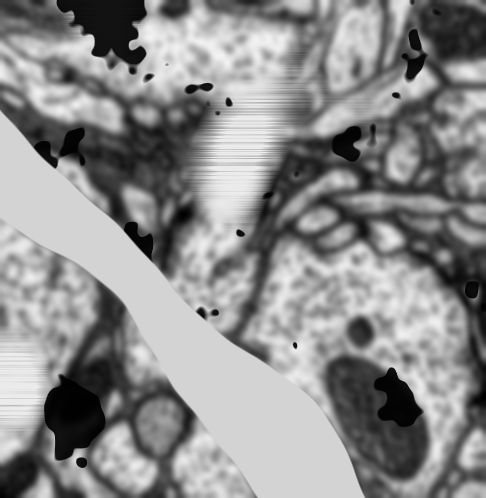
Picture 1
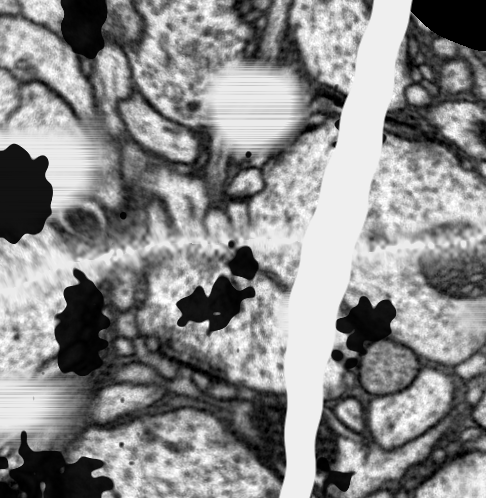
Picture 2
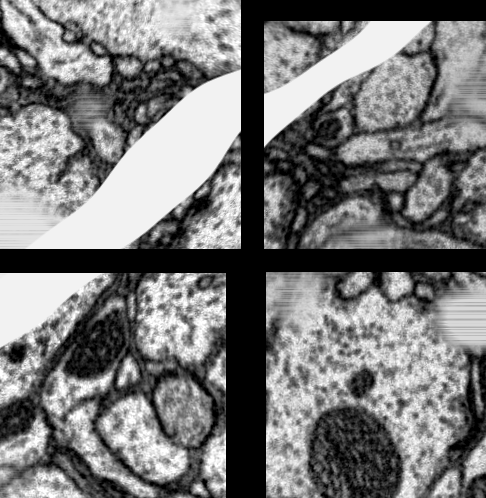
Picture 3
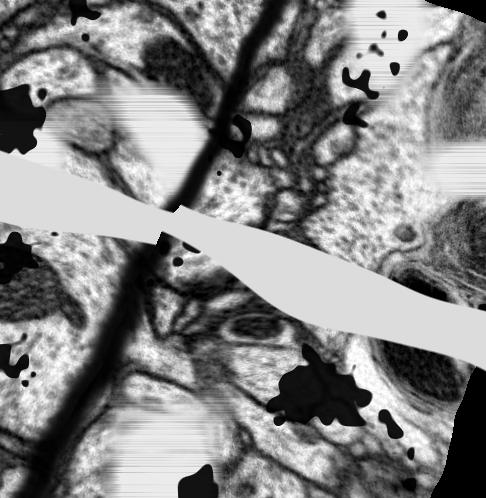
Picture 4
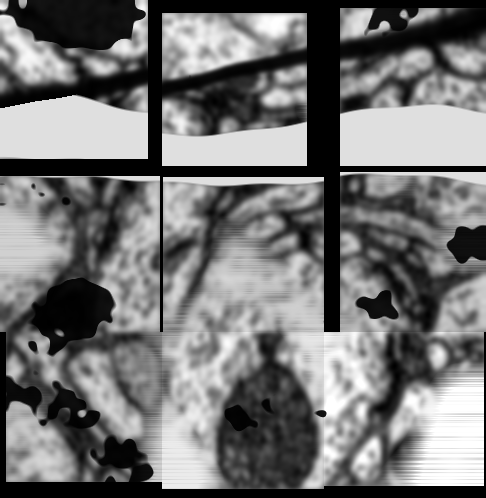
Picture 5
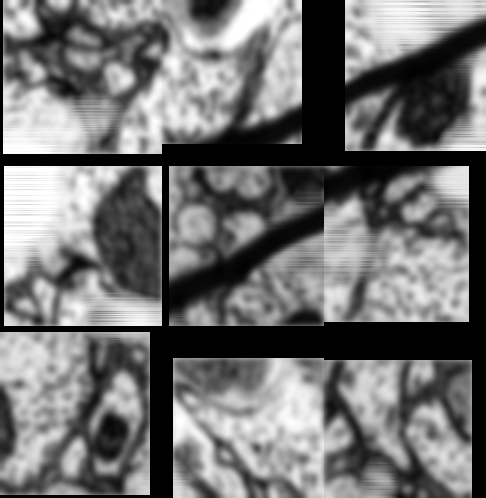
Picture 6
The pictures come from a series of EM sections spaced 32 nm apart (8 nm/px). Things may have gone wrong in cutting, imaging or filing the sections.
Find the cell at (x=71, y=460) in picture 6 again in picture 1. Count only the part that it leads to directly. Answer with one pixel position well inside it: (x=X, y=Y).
(x=474, y=456)

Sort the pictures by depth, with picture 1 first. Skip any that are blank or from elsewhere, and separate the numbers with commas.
1, 3, 5, 2, 4, 6

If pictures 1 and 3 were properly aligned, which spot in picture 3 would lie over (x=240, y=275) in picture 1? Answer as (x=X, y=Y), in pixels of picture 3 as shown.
(x=219, y=296)

